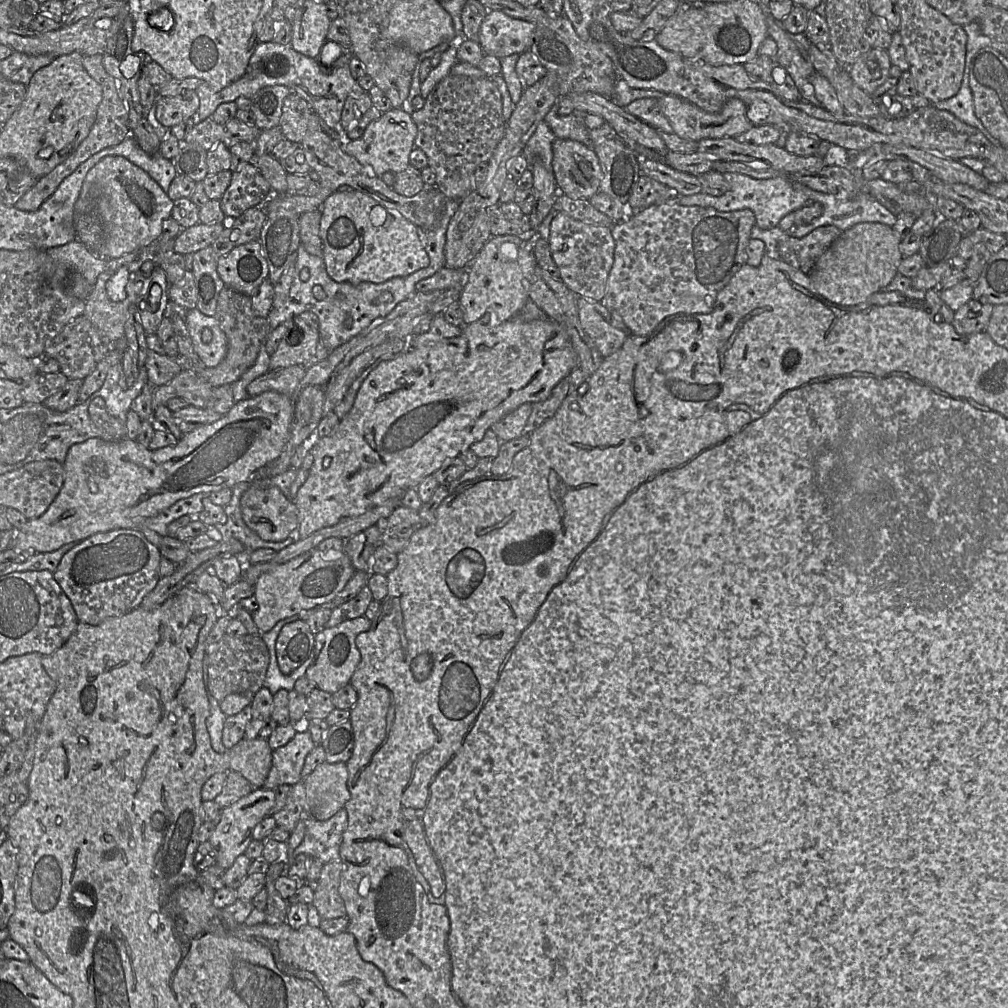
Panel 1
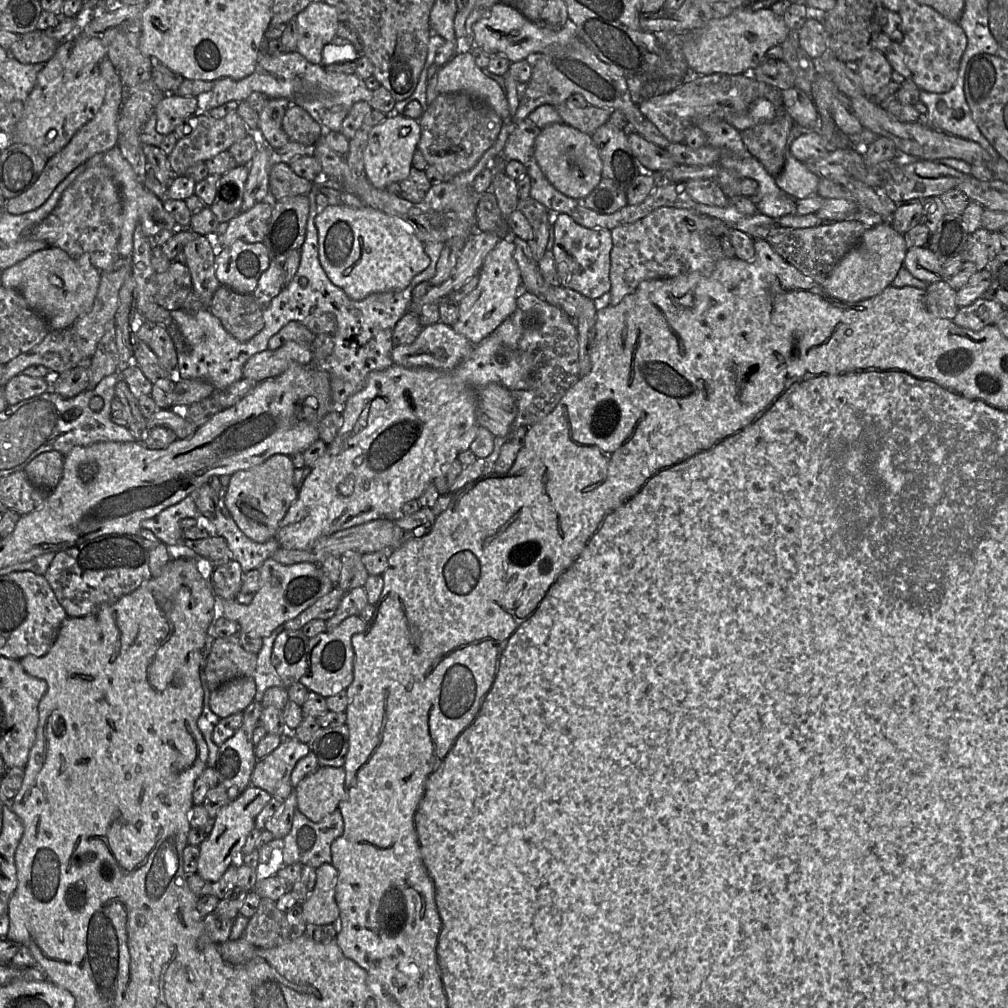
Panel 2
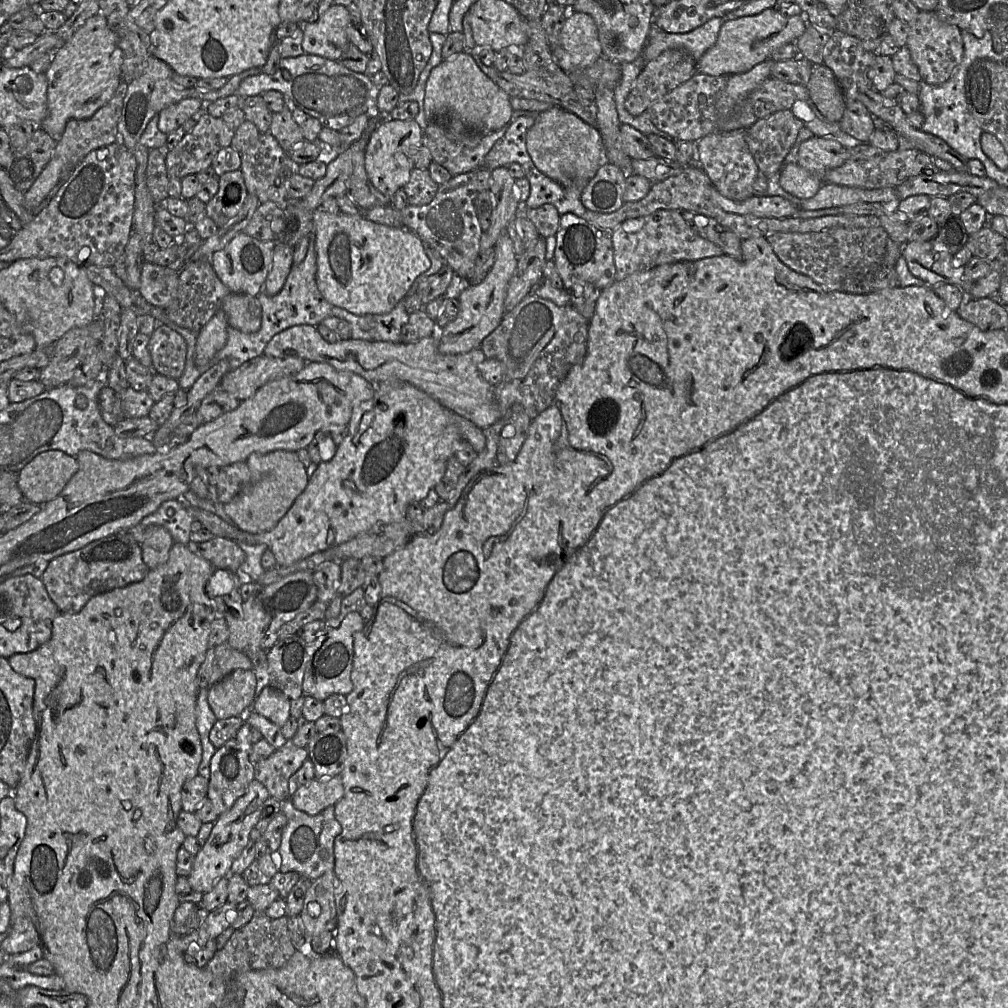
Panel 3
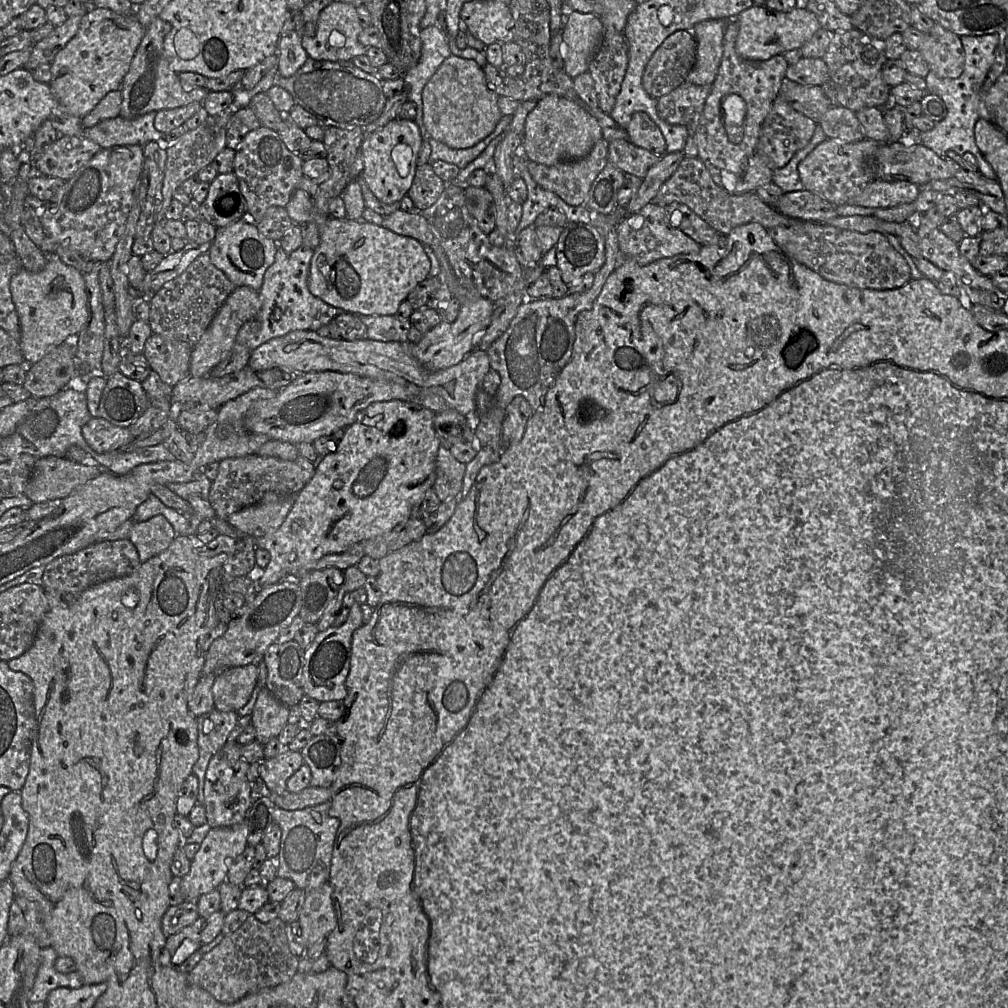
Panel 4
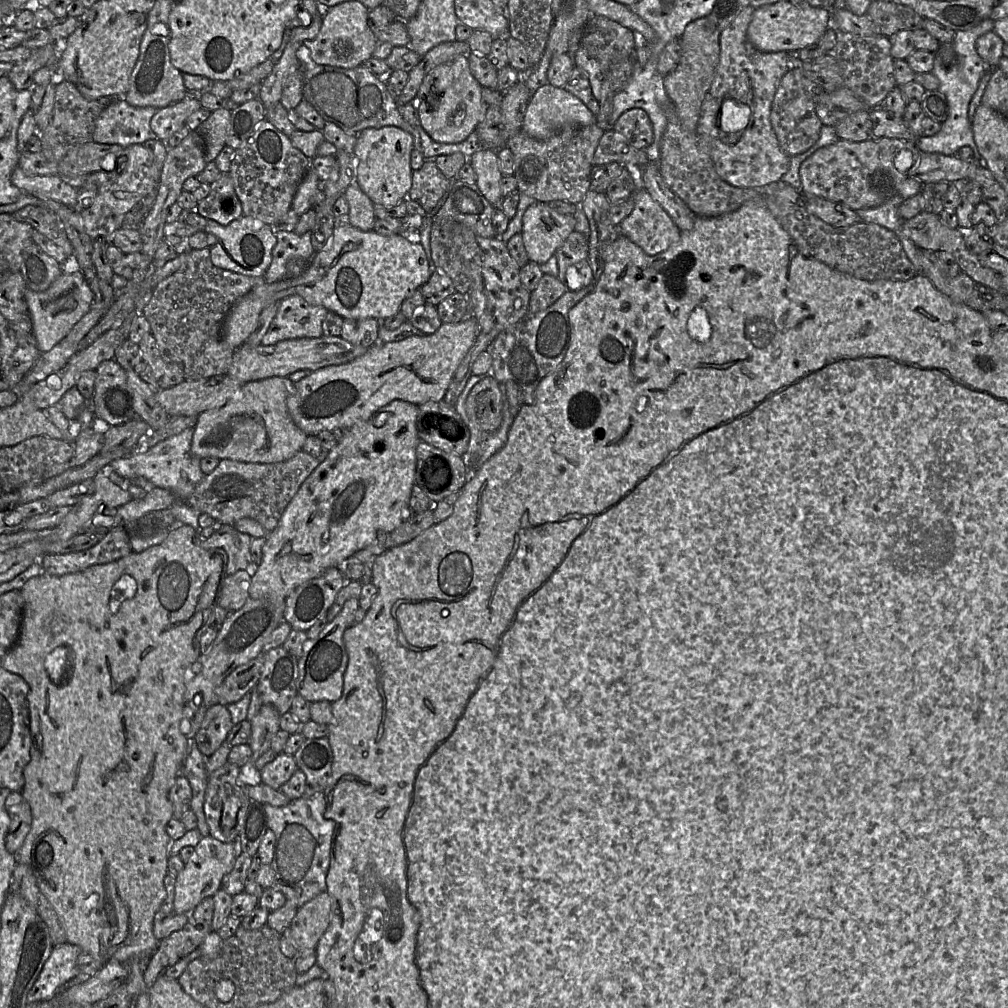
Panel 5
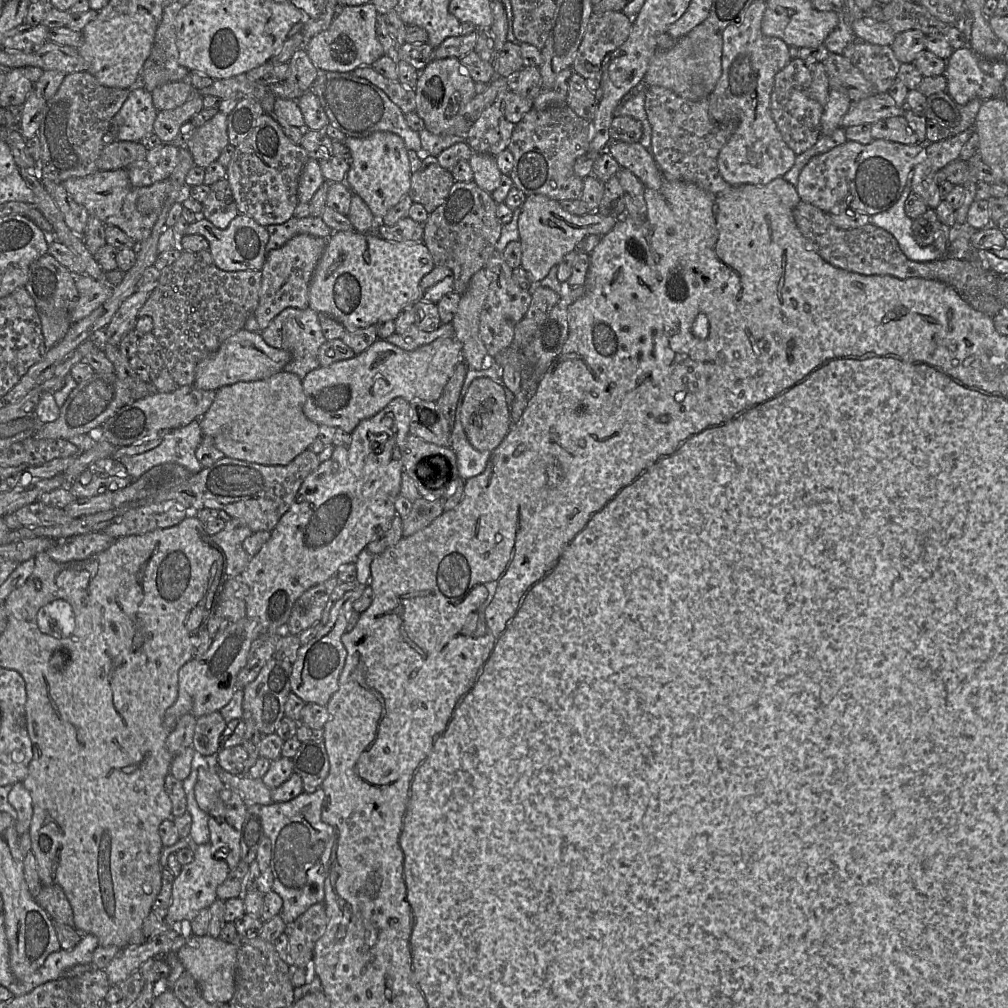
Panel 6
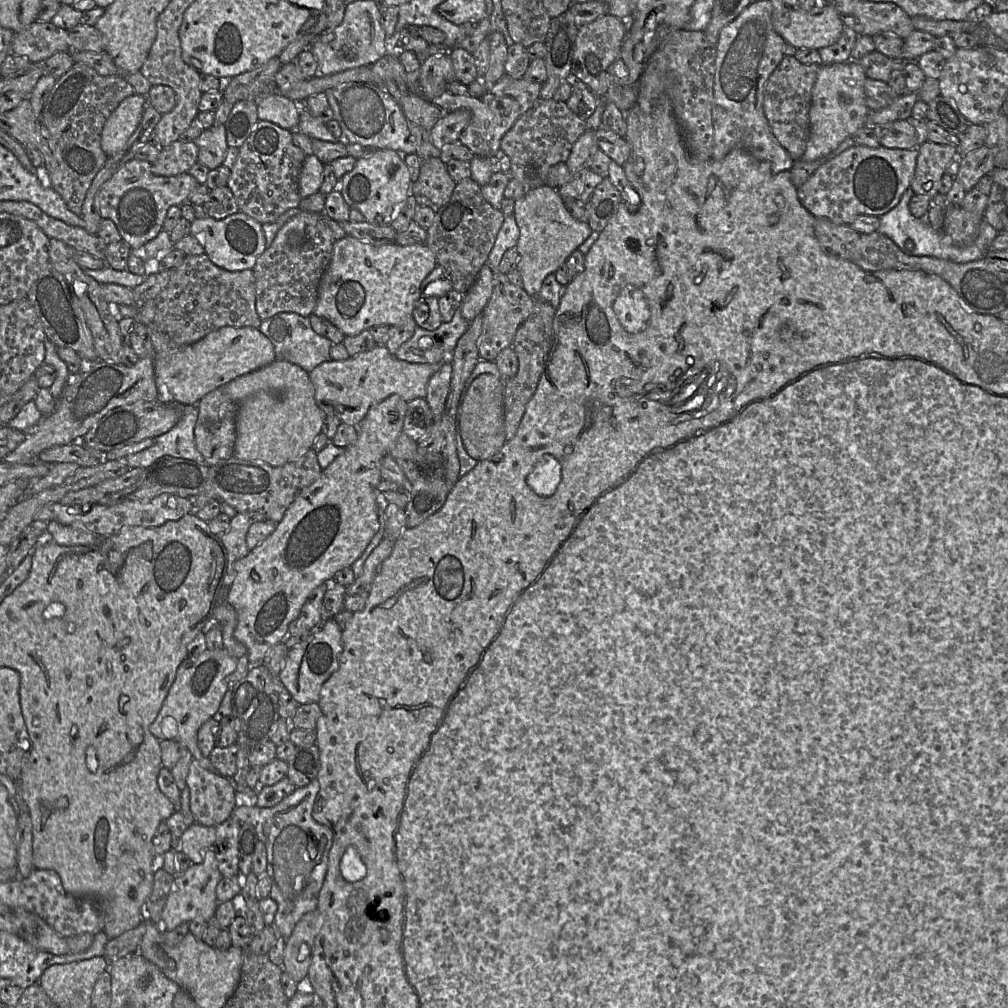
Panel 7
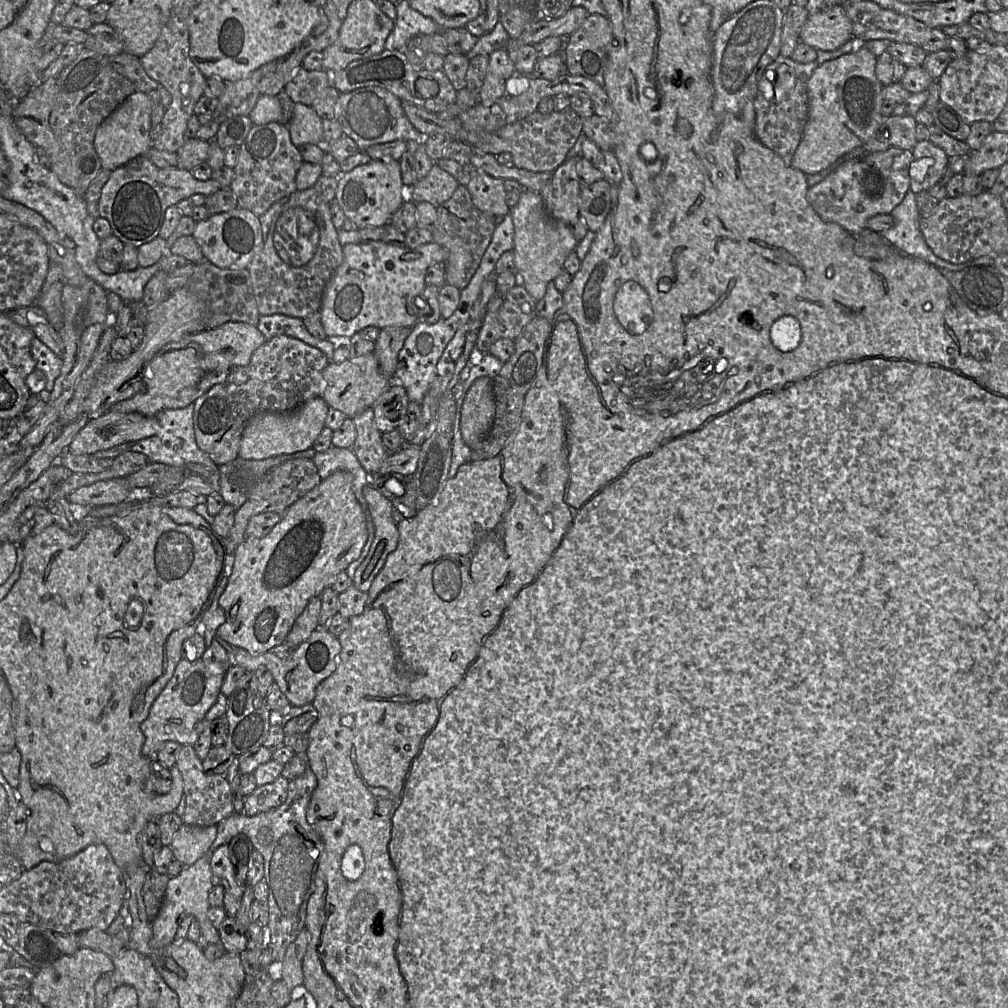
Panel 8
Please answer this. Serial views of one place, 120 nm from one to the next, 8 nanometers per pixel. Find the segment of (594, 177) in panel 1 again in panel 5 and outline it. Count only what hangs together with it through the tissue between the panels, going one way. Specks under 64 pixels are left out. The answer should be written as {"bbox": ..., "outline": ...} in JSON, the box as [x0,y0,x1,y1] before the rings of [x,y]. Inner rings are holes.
{"bbox":[522,83,596,140],"outline":[[[547,83],[532,95],[525,112],[522,131],[534,139],[545,140],[566,126],[589,126],[596,123],[596,116],[579,98],[564,87],[555,87]]]}

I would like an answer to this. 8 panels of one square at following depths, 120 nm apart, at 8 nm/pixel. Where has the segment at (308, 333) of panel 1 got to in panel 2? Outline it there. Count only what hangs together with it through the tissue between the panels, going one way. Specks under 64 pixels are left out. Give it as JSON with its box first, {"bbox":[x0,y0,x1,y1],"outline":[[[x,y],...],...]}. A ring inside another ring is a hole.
{"bbox":[242,341,313,382],"outline":[[[289,341],[276,350],[256,353],[244,364],[242,378],[261,382],[282,374],[294,363],[313,365],[311,347]]]}

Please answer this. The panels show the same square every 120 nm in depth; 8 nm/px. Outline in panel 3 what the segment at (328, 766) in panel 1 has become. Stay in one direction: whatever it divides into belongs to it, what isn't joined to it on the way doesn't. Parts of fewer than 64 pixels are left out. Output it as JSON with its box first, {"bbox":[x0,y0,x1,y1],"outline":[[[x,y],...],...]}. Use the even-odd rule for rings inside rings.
{"bbox":[289,775,344,816],"outline":[[[340,775],[325,779],[314,778],[292,791],[289,801],[304,813],[314,816],[335,805],[344,794]]]}

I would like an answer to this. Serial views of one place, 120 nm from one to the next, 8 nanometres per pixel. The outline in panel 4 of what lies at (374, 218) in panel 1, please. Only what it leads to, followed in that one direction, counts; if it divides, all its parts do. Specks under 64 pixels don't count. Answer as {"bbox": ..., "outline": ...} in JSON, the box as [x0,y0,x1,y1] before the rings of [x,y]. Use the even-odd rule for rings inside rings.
{"bbox":[285,188,431,316],"outline":[[[296,188],[285,207],[294,224],[315,221],[320,227],[320,243],[310,263],[308,289],[328,305],[342,309],[345,313],[359,316],[393,316],[400,304],[407,300],[411,291],[429,277],[431,263],[424,246],[418,240],[396,234],[387,228],[362,220],[337,219],[320,216],[315,211],[313,199],[304,190]]]}

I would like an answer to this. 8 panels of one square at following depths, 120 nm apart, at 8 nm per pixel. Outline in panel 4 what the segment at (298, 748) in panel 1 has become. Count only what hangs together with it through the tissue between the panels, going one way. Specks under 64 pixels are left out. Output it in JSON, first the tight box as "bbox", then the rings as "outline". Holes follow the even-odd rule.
{"bbox":[259,747,304,795],"outline":[[[286,747],[274,758],[262,760],[259,773],[270,794],[283,795],[287,791],[287,780],[304,764],[300,752]]]}

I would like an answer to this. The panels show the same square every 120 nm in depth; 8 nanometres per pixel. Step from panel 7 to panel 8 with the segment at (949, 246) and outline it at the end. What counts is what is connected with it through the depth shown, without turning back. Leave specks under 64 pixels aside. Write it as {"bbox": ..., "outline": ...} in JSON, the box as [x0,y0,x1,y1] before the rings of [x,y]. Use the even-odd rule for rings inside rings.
{"bbox":[880,190,997,272],"outline":[[[910,190],[890,215],[894,219],[894,225],[880,234],[901,253],[920,258],[937,268],[955,272],[962,271],[972,266],[993,265],[997,257],[984,256],[963,264],[952,264],[937,257],[925,242],[920,230],[922,217],[916,205],[916,194]]]}

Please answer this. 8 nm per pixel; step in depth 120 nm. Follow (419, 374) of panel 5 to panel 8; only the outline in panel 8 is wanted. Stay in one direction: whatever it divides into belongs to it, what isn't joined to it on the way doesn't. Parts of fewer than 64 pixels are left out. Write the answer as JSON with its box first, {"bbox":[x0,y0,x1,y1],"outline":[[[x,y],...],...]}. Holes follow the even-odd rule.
{"bbox":[322,353,393,418],"outline":[[[374,353],[356,358],[349,358],[340,363],[330,362],[322,372],[324,391],[322,398],[330,408],[343,412],[347,417],[354,418],[369,407],[373,407],[377,399],[387,391],[393,383],[382,374]]]}

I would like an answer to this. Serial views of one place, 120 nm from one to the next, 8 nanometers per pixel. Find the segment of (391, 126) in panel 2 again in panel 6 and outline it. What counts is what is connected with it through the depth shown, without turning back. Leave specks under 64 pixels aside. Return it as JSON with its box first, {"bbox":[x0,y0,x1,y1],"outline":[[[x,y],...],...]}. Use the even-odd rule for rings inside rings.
{"bbox":[345,131,412,221],"outline":[[[380,131],[366,138],[347,137],[345,145],[350,150],[350,168],[345,183],[381,221],[392,207],[409,195],[412,173],[404,141],[394,133]]]}

